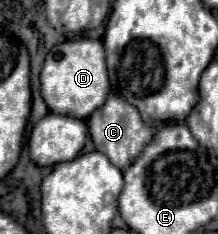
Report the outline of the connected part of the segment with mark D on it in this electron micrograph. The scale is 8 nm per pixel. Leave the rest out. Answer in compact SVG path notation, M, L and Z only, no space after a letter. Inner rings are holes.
M77 38L51 48L41 68L41 96L51 112L73 118L89 118L93 110L101 108L109 94L109 80L105 68L105 50L101 40Z

